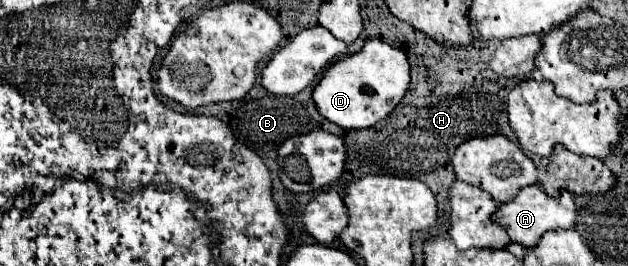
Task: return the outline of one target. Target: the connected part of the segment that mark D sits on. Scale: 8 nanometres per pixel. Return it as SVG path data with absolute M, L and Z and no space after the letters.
M368 40L360 52L338 60L324 72L322 80L312 90L312 100L328 122L346 130L358 130L370 128L386 118L404 96L408 84L410 64L404 50L392 48L382 40Z

